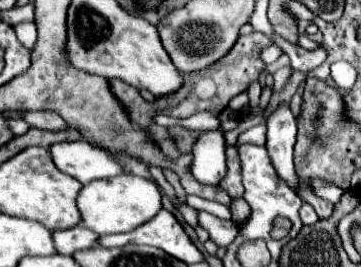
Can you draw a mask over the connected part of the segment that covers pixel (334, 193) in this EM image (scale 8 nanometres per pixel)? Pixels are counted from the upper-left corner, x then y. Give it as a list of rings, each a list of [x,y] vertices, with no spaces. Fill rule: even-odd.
[[[314,179],[314,181],[312,181],[312,189],[314,189],[314,193],[316,193],[318,197],[328,199],[328,201],[332,201],[332,203],[338,203],[338,201],[340,201],[340,197],[344,195],[344,189],[336,187],[334,183],[320,181],[320,179]]]

